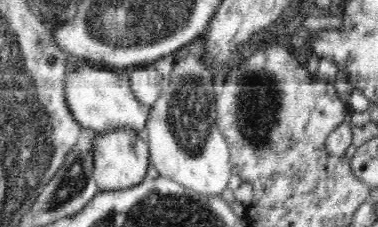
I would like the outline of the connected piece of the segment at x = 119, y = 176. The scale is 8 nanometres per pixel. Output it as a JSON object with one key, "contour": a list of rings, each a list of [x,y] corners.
{"contour":[[[114,128],[96,135],[92,140],[94,162],[93,179],[100,191],[124,190],[139,185],[147,175],[151,165],[150,151],[143,134],[131,128]]]}

